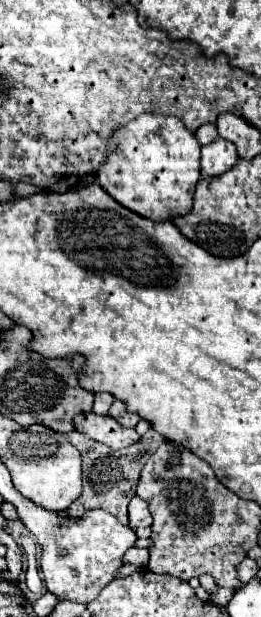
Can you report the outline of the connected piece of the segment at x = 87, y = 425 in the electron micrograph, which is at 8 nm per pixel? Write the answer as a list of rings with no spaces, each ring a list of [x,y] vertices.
[[[93,412],[77,414],[73,424],[79,432],[87,434],[91,440],[105,442],[113,450],[121,450],[121,448],[127,448],[127,446],[133,446],[135,442],[139,442],[139,434],[135,432],[135,428],[121,426],[109,414],[105,414],[105,416],[97,416]]]

